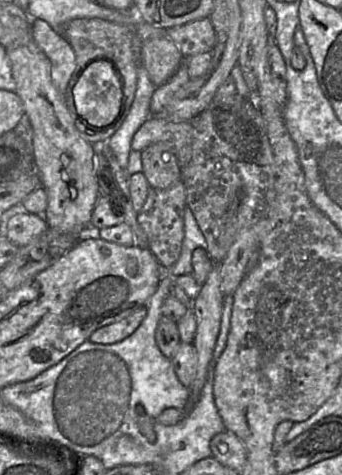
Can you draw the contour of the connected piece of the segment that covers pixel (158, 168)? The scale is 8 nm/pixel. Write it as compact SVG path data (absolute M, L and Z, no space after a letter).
M157 142L141 151L142 173L149 186L165 189L181 179L175 150L170 144Z

